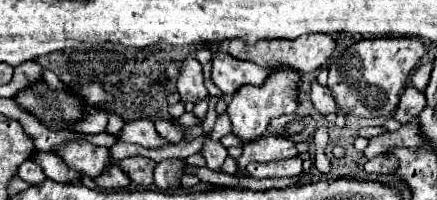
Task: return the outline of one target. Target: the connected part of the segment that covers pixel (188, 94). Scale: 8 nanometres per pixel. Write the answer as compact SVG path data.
M195 55L185 57L179 79L177 79L177 91L181 95L183 103L197 103L207 97L207 89L203 85L203 73L201 73L201 63L197 61Z

